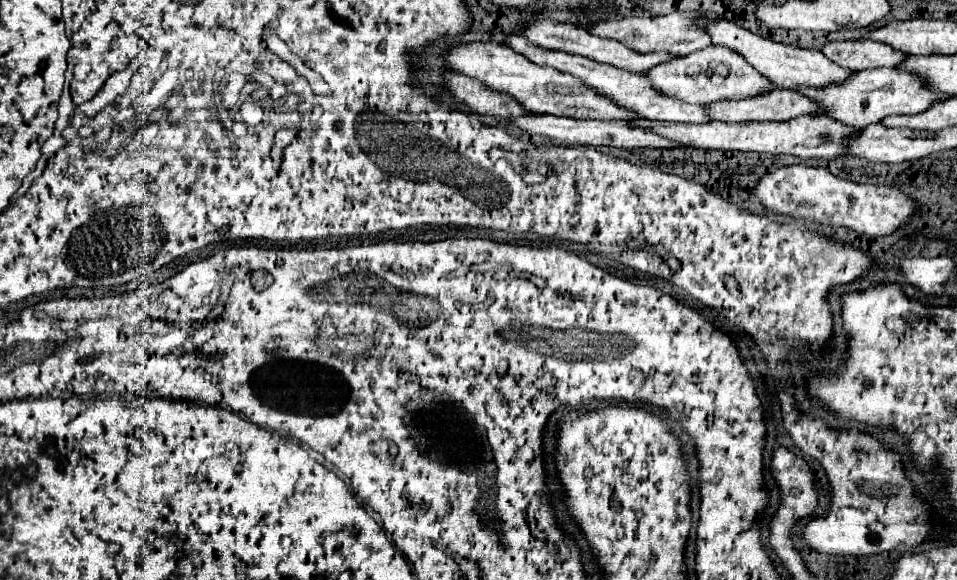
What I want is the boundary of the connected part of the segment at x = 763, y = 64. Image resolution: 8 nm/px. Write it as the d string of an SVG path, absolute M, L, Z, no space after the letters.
M702 20L702 24L710 32L712 44L722 44L722 46L728 46L728 48L736 48L736 52L742 54L758 72L762 72L766 78L770 78L776 88L798 90L798 88L806 86L806 88L822 90L822 88L828 88L832 84L842 84L854 74L854 70L840 68L838 64L828 60L818 50L806 50L806 48L796 48L796 46L786 46L786 44L772 42L772 40L762 38L762 36L758 36L758 34L746 30L746 28L736 26L730 20L720 20L720 22L710 22L710 24L706 24L706 20Z

